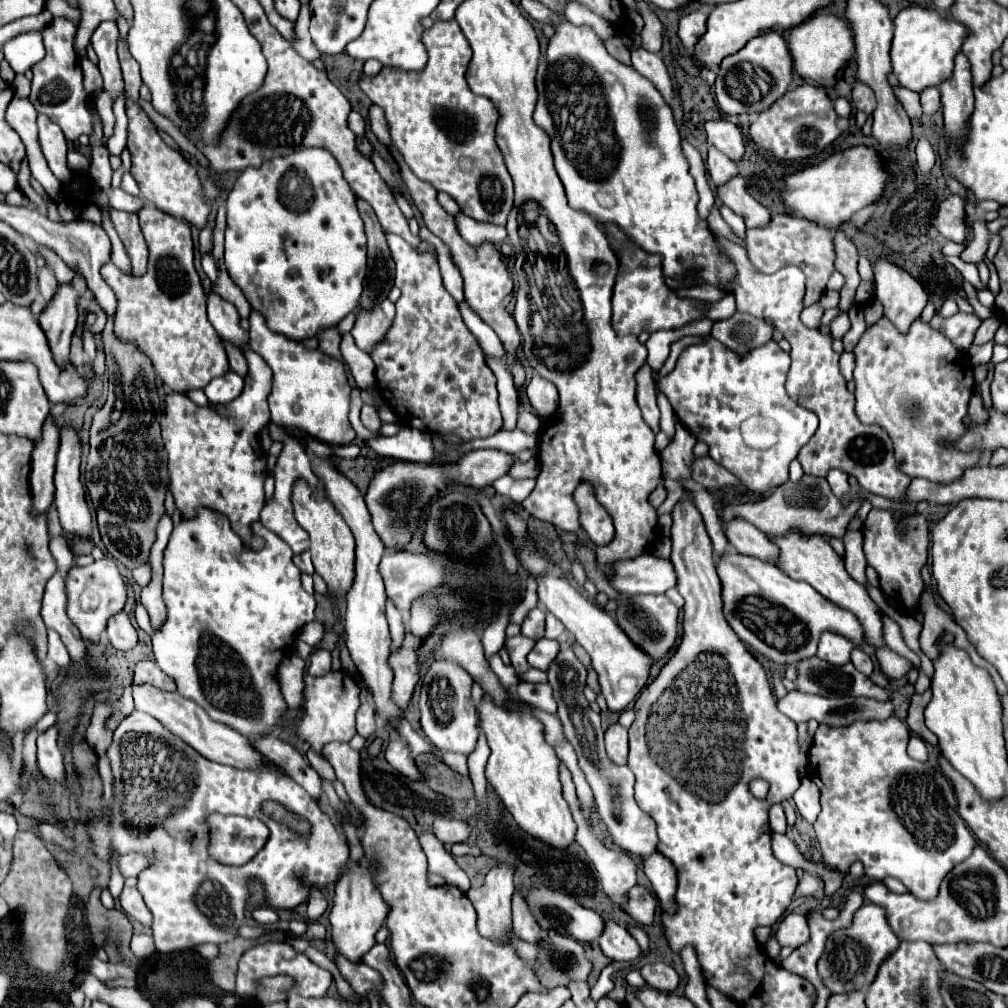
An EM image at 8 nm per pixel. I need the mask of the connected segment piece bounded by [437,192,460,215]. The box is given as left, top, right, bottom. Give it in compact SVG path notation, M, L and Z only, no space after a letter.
M439 192L437 199L439 204L447 213L455 215L460 212L458 204L448 194L444 192Z

